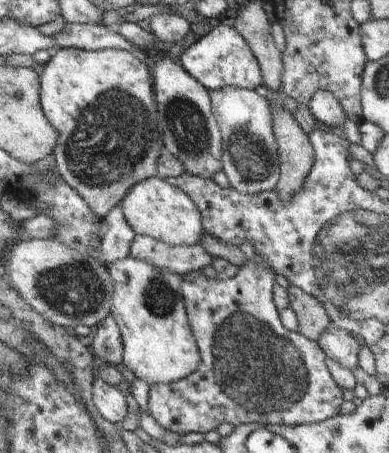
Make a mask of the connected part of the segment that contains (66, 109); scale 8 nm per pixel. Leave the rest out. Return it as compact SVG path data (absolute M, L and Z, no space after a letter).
M59 49L55 50L49 61L44 65L40 79L40 104L47 121L58 131L58 138L53 148L51 157L55 160L55 171L84 199L85 205L103 219L111 209L119 206L122 199L129 190L139 182L156 177L157 162L162 145L162 130L159 127L159 117L156 102L156 95L153 95L151 75L149 69L142 60L142 57L133 55L129 51L118 49L82 50L82 49Z

